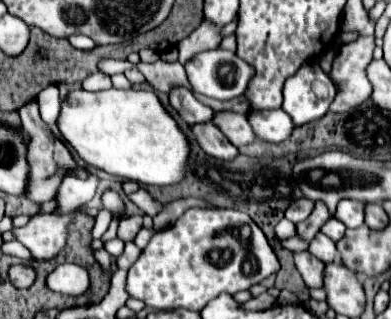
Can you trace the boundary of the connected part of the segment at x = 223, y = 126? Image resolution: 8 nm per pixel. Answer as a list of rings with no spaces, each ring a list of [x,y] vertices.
[[[215,112],[213,124],[235,146],[245,146],[245,144],[255,140],[253,130],[249,128],[249,122],[247,122],[245,114],[239,114],[239,112]]]

